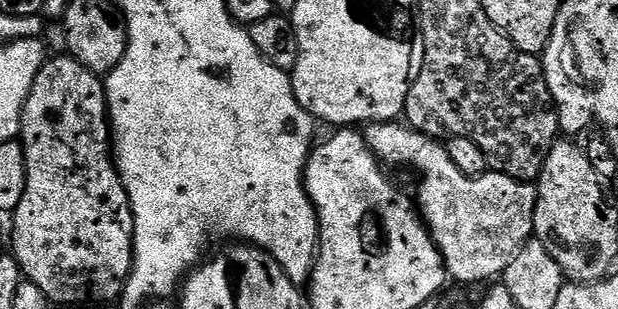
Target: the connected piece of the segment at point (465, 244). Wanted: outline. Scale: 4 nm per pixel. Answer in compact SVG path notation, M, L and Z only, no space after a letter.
M402 121L388 123L371 123L365 128L366 143L374 151L383 164L407 163L418 170L418 179L422 188L416 194L416 206L421 214L422 222L434 238L434 244L440 249L442 260L446 266L447 276L458 283L482 283L485 279L505 276L508 265L520 253L525 243L534 235L534 214L538 200L538 188L534 183L522 183L507 175L487 173L475 179L460 173L456 165L452 165L452 157L448 157L445 146L429 135L415 131L413 127Z

